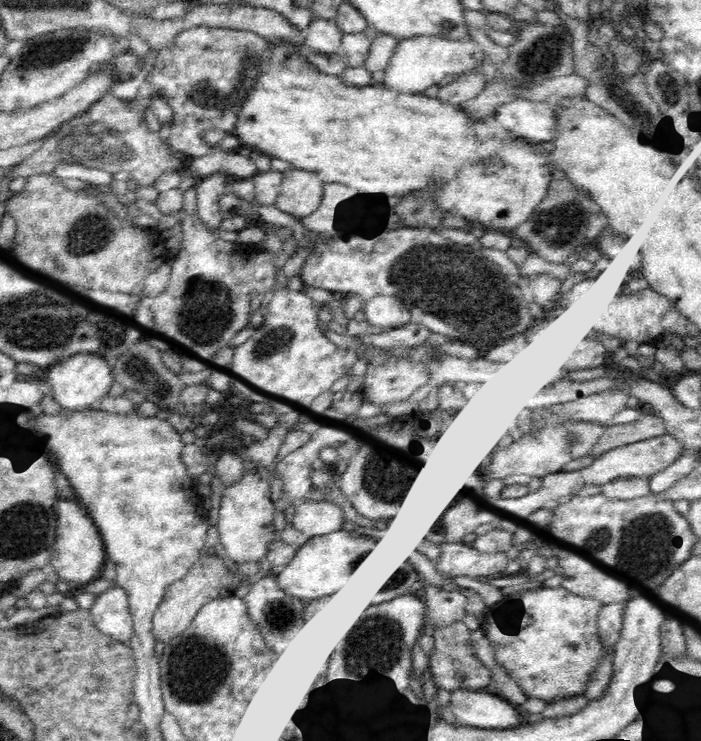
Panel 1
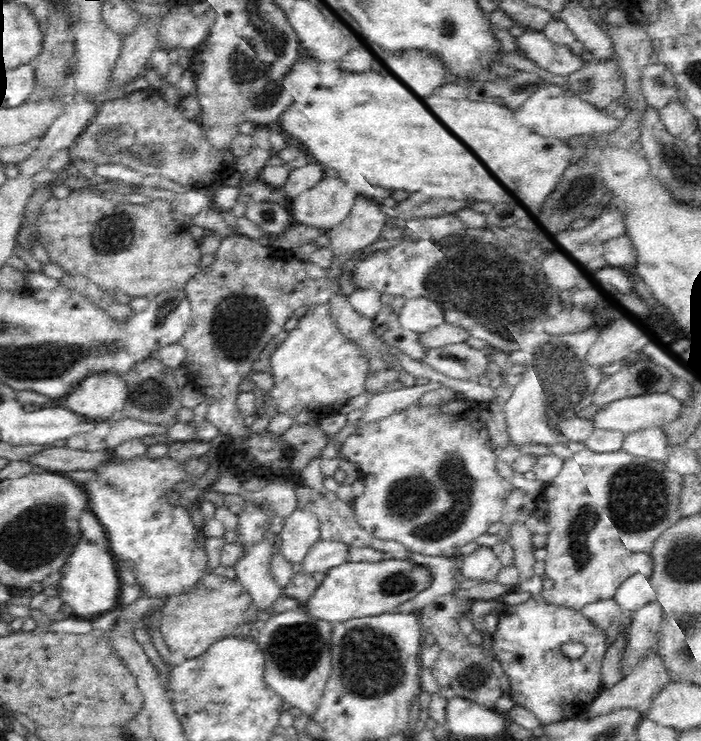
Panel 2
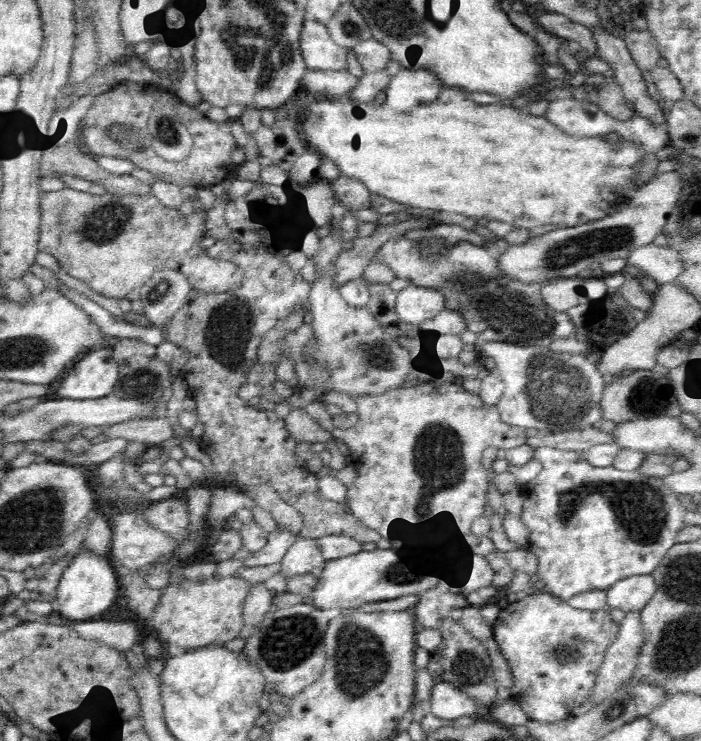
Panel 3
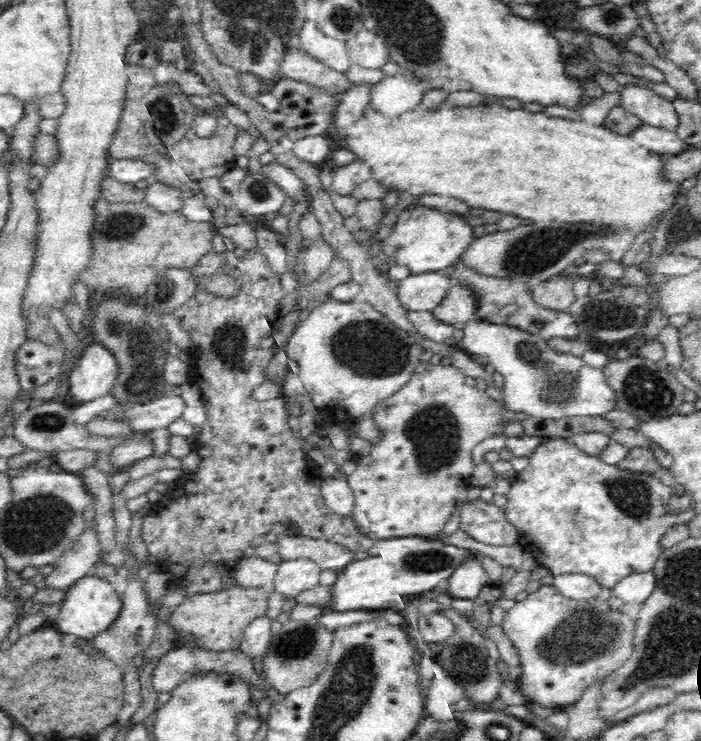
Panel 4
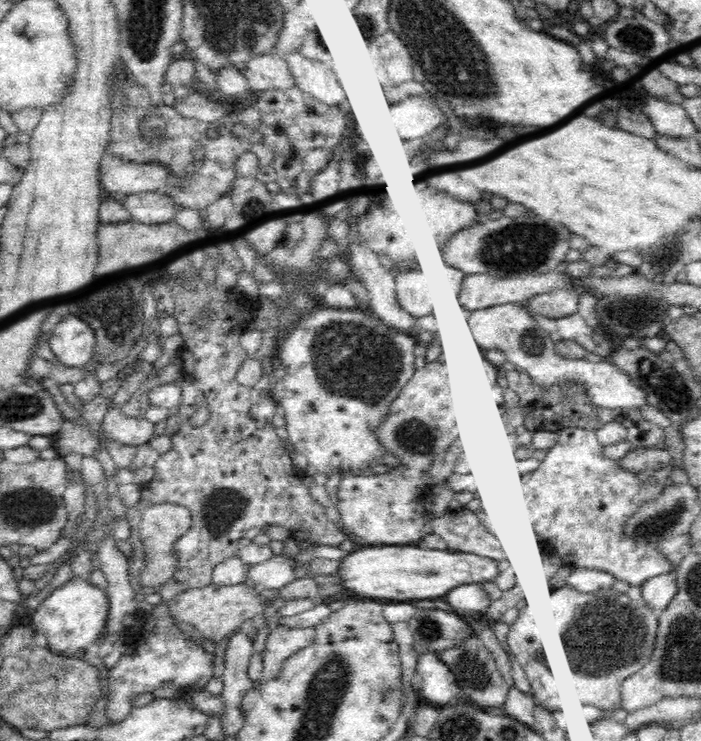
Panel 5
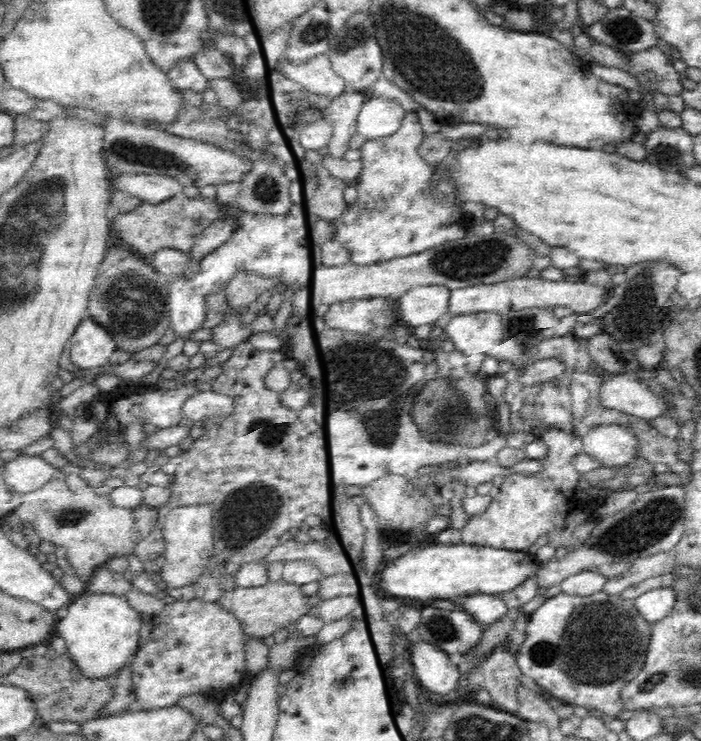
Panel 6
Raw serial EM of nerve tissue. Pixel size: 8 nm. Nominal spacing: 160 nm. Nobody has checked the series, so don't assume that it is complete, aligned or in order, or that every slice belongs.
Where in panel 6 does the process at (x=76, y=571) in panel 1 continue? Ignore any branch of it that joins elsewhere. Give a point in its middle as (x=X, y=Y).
(x=102, y=633)

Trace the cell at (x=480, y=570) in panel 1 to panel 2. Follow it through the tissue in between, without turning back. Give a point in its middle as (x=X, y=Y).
(x=444, y=579)

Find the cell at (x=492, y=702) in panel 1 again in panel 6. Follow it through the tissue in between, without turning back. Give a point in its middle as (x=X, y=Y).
(x=437, y=675)

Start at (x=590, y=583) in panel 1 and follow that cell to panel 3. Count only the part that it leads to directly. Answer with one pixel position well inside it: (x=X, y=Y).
(x=592, y=527)

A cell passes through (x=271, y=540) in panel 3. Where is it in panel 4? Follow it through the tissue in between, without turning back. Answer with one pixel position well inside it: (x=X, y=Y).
(x=253, y=573)

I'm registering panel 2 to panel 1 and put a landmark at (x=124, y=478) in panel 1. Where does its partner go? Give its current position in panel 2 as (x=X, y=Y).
(x=137, y=503)

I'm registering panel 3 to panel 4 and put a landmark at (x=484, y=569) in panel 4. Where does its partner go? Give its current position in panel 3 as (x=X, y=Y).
(x=488, y=576)

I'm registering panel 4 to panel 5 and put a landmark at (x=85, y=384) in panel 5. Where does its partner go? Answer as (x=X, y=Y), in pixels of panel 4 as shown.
(x=105, y=401)

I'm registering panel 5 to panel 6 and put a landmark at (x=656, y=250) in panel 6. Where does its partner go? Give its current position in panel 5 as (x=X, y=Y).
(x=670, y=240)

